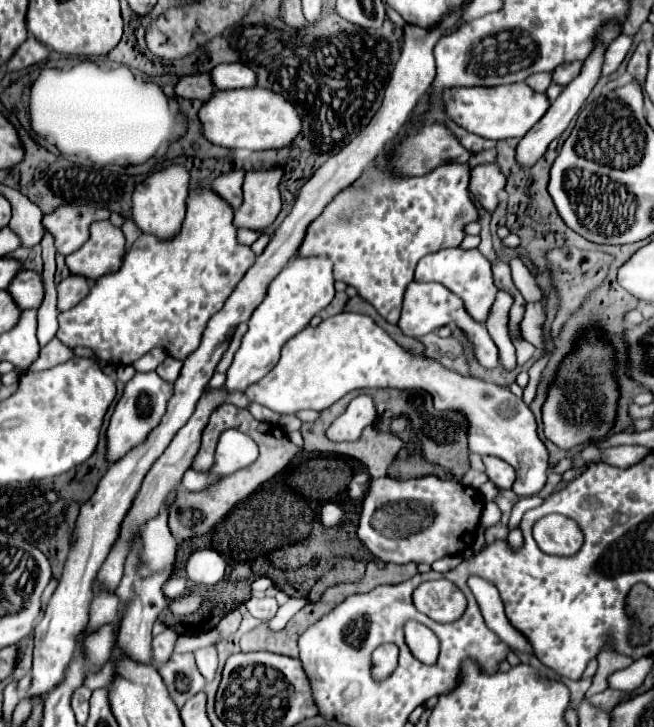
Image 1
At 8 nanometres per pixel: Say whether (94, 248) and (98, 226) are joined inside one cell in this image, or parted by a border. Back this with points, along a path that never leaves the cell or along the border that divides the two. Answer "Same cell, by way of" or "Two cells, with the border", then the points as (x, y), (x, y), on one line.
Same cell, by way of (100, 239)

